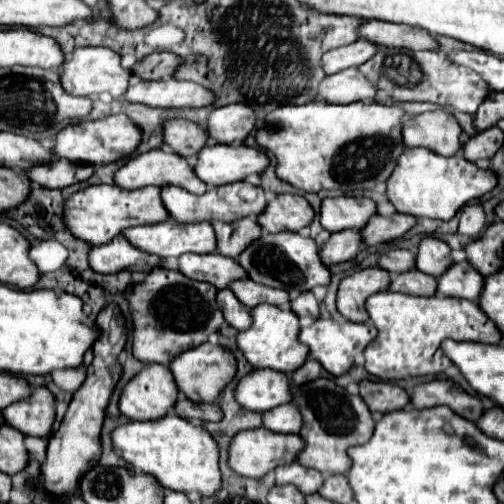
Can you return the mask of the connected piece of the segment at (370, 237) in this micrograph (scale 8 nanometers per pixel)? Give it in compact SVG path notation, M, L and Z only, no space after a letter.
M374 214L366 226L360 230L362 242L368 246L376 246L394 238L400 238L402 234L406 234L412 226L414 226L416 218L408 216L408 214L394 214L390 218Z

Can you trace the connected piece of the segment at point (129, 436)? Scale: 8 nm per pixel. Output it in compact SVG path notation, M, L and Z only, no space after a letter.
M174 412L156 420L130 420L112 432L112 446L118 456L122 456L138 474L154 476L164 488L176 492L196 490L202 496L214 494L220 488L218 470L218 444L200 426L192 424Z

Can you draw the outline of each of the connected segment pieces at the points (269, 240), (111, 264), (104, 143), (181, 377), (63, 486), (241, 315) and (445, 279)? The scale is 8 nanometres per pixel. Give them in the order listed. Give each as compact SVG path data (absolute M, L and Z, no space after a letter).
M262 232L262 236L246 246L246 250L238 256L238 264L246 270L248 278L260 282L270 288L282 288L292 292L294 296L312 290L314 286L326 286L330 282L328 268L318 258L318 246L312 238L306 238L298 232Z
M116 236L106 244L90 246L88 264L92 264L92 270L100 274L114 274L120 270L150 272L154 266L160 266L160 258L144 254L142 250L136 250L124 236Z
M116 114L104 120L86 120L86 122L68 124L56 134L56 144L52 152L56 158L68 158L70 162L76 162L76 164L92 164L92 166L110 164L124 156L130 156L140 144L140 138L142 138L140 128L132 124L128 116Z
M210 342L200 344L198 348L186 350L184 354L172 358L172 362L168 364L178 390L192 402L214 402L216 396L220 394L220 390L234 378L236 372L236 360L234 356L222 348L222 346L214 346Z
M106 306L98 318L96 326L100 330L100 336L94 342L94 360L88 366L88 374L84 384L74 392L72 402L66 410L66 416L60 424L60 428L54 432L54 436L48 442L46 448L46 460L42 464L42 476L44 476L44 488L50 494L72 494L78 492L78 480L82 474L86 474L98 460L100 456L100 430L104 422L104 412L110 400L110 394L120 378L120 364L118 364L118 354L126 344L126 332L124 332L124 320L118 312L118 308Z
M228 288L218 290L218 294L216 294L216 304L220 306L220 310L222 310L222 314L224 314L224 320L226 320L232 328L244 330L244 328L250 326L252 318L250 318L250 314L248 314L248 308L238 302L238 298L234 296L232 290L228 290Z
M456 262L442 276L436 278L436 294L476 300L482 292L482 276L468 264Z

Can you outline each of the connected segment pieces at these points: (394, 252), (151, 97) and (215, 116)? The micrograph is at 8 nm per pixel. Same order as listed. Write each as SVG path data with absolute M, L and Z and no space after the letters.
M392 248L378 258L378 266L388 272L406 272L414 266L414 254L404 248Z
M138 80L128 86L124 100L140 102L154 108L198 108L214 102L214 94L194 82Z
M246 104L220 106L206 120L206 132L218 144L240 144L254 126L256 116Z

